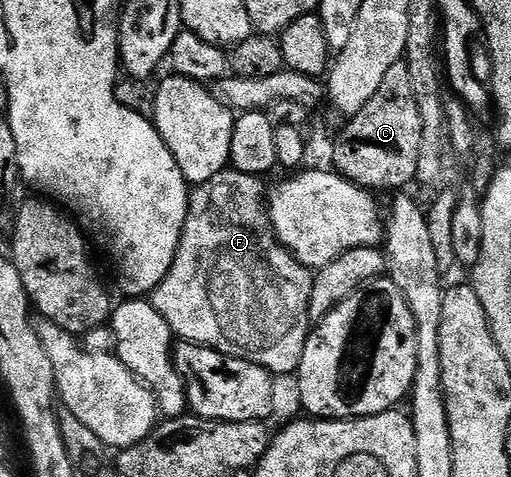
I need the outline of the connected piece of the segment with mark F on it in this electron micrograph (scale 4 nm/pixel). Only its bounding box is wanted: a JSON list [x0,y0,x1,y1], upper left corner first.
[150,170,313,377]

